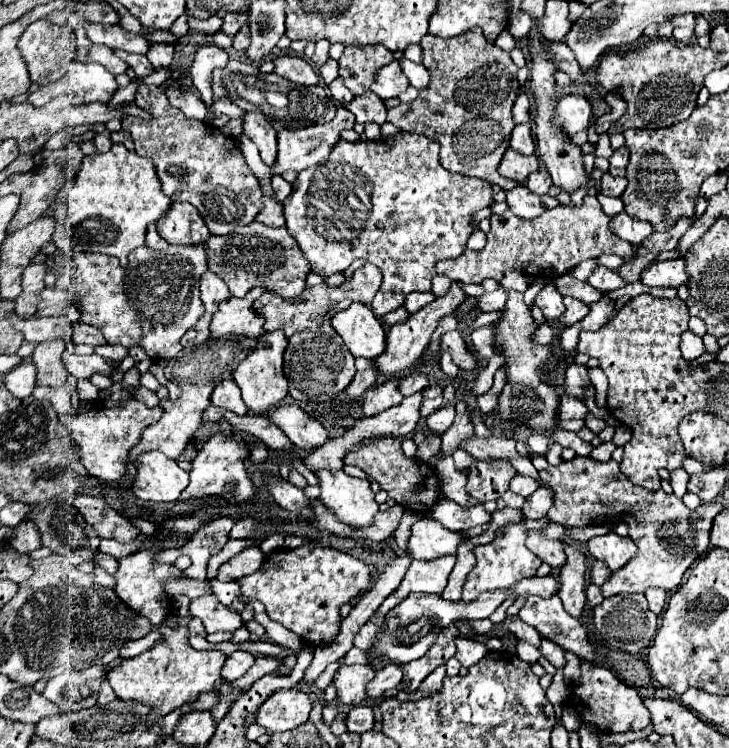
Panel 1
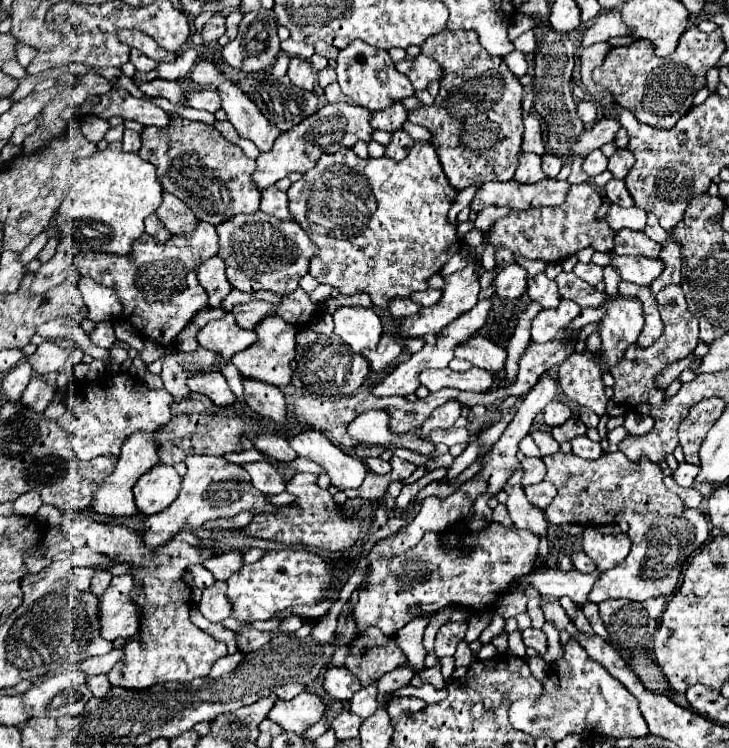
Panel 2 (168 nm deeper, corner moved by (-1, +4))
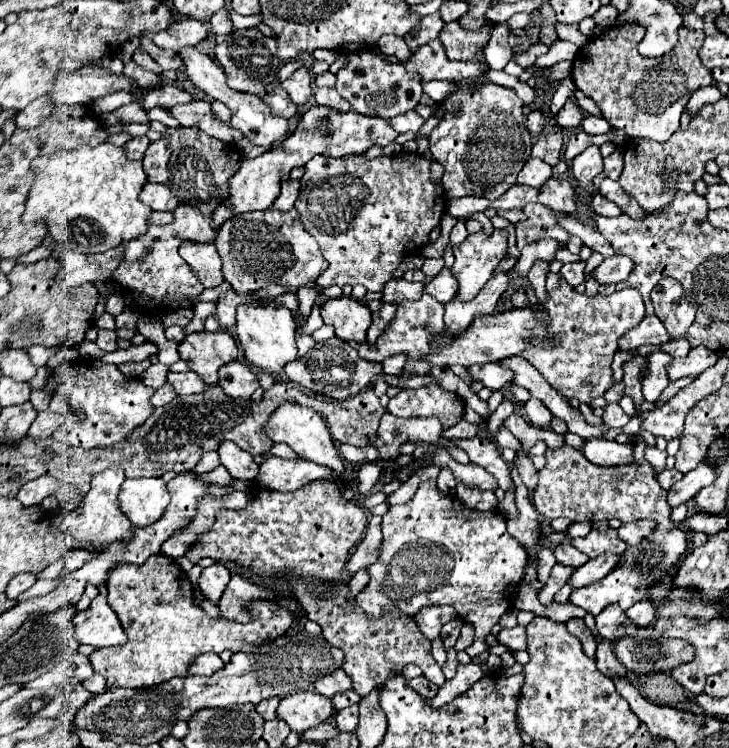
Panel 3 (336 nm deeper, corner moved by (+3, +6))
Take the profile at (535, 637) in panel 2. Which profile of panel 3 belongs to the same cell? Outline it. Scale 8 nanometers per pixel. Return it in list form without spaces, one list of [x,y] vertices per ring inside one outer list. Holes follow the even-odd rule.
[[[515,626],[515,628],[501,628],[501,632],[497,634],[497,642],[503,644],[505,648],[509,648],[511,652],[515,650],[525,650],[527,642],[525,642],[525,628],[523,626]]]

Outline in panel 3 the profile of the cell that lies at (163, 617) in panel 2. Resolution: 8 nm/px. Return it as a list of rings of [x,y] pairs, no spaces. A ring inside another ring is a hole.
[[[163,554],[151,556],[143,566],[121,564],[111,572],[107,590],[107,602],[119,616],[129,638],[123,646],[99,648],[89,654],[93,670],[107,678],[109,688],[149,688],[175,676],[187,676],[187,668],[205,652],[253,652],[253,648],[285,636],[293,624],[293,614],[271,600],[249,602],[247,608],[251,608],[253,614],[249,622],[207,616],[205,610],[195,604],[193,586],[187,574],[173,558]]]

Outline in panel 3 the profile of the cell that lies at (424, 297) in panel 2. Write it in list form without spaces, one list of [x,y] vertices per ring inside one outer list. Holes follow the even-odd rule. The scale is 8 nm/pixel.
[[[443,268],[433,280],[429,280],[425,284],[425,292],[431,294],[435,300],[447,304],[455,292],[457,292],[457,284],[455,284],[455,276],[451,276],[449,268]]]

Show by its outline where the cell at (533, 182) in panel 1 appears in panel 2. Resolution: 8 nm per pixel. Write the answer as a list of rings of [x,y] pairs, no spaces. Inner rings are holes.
[[[551,152],[543,154],[543,172],[547,178],[555,178],[563,166],[563,160]]]

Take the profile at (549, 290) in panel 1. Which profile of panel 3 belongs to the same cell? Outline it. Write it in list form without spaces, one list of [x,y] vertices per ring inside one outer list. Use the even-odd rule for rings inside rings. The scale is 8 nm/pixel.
[[[537,260],[537,262],[533,264],[533,268],[529,270],[529,274],[527,274],[531,286],[535,288],[535,294],[537,294],[539,302],[547,300],[547,290],[545,290],[545,278],[547,278],[547,272],[549,272],[549,262]]]

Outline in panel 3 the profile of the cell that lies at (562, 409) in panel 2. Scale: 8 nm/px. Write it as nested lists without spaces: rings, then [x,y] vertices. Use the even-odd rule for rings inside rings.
[[[531,398],[527,404],[525,404],[525,412],[527,412],[527,418],[533,426],[539,426],[539,428],[547,428],[549,422],[551,422],[551,412],[547,412],[547,406],[541,402],[541,400],[535,400]]]

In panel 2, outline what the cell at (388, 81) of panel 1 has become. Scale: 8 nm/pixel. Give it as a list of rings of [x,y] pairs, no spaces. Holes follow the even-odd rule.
[[[421,54],[415,60],[401,60],[401,62],[397,62],[395,68],[401,74],[407,74],[407,78],[415,86],[415,90],[425,90],[429,82],[439,80],[443,76],[441,66],[435,60],[425,58]]]

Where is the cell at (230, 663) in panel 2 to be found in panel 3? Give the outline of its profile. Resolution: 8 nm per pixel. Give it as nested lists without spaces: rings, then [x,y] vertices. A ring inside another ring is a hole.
[[[203,654],[203,656],[199,656],[191,664],[191,668],[187,670],[187,674],[191,674],[191,676],[211,676],[213,672],[221,670],[223,666],[225,664],[223,664],[223,660],[217,654]]]

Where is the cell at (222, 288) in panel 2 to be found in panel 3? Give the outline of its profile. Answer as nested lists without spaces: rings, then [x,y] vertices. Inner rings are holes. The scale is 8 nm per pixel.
[[[185,240],[179,248],[179,256],[191,266],[193,272],[199,274],[199,280],[205,288],[215,288],[223,282],[221,260],[215,244],[195,244]]]

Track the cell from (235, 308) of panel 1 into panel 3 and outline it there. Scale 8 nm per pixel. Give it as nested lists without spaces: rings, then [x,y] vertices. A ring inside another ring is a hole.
[[[229,332],[189,334],[177,350],[181,360],[189,362],[189,370],[195,370],[205,384],[217,384],[217,370],[239,356],[237,344]]]

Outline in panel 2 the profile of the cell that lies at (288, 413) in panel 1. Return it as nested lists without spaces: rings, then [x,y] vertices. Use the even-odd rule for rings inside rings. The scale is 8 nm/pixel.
[[[243,380],[243,386],[245,402],[259,418],[275,422],[277,428],[287,428],[287,402],[279,388],[255,380]]]

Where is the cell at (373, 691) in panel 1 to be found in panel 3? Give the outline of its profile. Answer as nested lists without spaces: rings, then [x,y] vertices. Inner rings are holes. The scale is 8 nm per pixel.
[[[353,704],[353,706],[337,712],[335,724],[337,724],[337,728],[339,728],[341,732],[353,732],[353,730],[357,728],[357,724],[359,724],[359,710],[357,710],[357,708],[359,708],[359,706]]]

